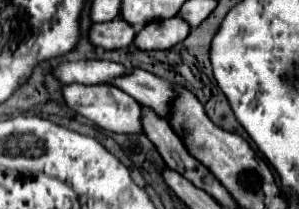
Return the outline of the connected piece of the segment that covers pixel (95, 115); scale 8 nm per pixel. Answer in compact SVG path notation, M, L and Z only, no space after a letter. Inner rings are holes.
M73 83L73 85L63 87L63 97L71 109L75 109L77 113L81 113L83 117L91 119L93 123L97 123L99 127L103 127L107 131L127 133L127 135L143 133L143 125L141 125L141 109L143 107L141 107L141 103L117 87ZM109 91L111 91L111 97L109 97Z

